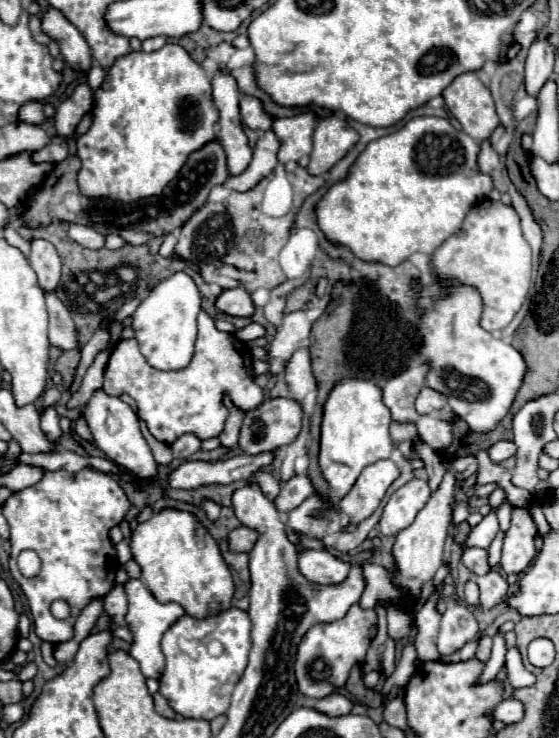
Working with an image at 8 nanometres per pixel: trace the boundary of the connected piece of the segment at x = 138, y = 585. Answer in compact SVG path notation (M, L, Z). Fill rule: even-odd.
M130 579L124 587L126 587L126 593L128 593L126 623L128 623L128 629L132 633L130 655L140 663L144 677L160 679L160 673L164 671L164 655L162 655L162 649L160 649L160 639L168 631L168 625L172 625L172 621L178 621L184 615L184 609L178 603L158 603L152 597L152 593L138 579Z

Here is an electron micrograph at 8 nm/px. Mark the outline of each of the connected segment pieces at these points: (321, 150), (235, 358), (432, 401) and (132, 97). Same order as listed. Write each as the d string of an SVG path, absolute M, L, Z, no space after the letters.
M328 115L318 121L314 129L314 145L310 153L308 173L322 175L338 163L352 145L356 145L358 133L348 125L344 117Z
M206 311L198 315L198 339L188 367L158 371L148 365L134 339L120 339L104 369L104 391L114 397L120 397L122 393L130 395L136 401L138 417L146 421L148 431L168 445L186 433L192 433L198 439L216 437L228 419L228 409L222 405L222 391L228 391L232 403L244 411L256 409L264 397L262 389L254 383L248 345L230 333L218 331L214 319Z
M424 387L416 397L416 411L420 415L428 415L434 409L442 409L446 403L448 403L448 397L444 397L444 393L436 393L436 389Z
M166 43L162 49L152 53L132 51L130 55L120 57L108 71L100 89L94 93L94 99L94 123L78 139L78 157L82 159L78 185L88 197L110 197L128 203L140 197L160 195L170 179L174 179L182 169L186 157L214 139L218 113L212 105L210 79L180 45Z

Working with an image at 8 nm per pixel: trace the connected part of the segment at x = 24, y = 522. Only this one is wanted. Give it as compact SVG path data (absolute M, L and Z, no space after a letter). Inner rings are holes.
M84 467L76 475L70 475L68 471L44 473L44 477L36 485L12 493L12 497L4 503L2 513L10 525L9 570L12 571L12 577L18 581L18 585L22 587L22 591L26 593L30 614L34 619L34 629L42 641L50 641L52 645L70 641L74 637L74 623L80 611L92 599L106 597L108 591L114 587L118 559L116 559L116 547L112 545L108 531L114 525L120 525L124 521L128 509L130 509L130 501L122 491L122 487L118 485L118 481L114 481L108 473L94 471L92 467ZM26 549L36 551L42 561L41 572L32 579L24 577L17 565L18 555ZM56 599L64 599L70 603L72 615L68 619L56 619L50 613L52 601Z

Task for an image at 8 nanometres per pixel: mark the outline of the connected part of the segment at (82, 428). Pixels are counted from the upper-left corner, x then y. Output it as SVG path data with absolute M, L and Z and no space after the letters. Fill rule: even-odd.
M80 413L80 417L74 421L74 429L76 429L78 437L82 437L82 439L88 441L88 443L94 443L94 441L92 441L92 433L90 433L90 429L88 429L88 423L84 421L84 413Z

